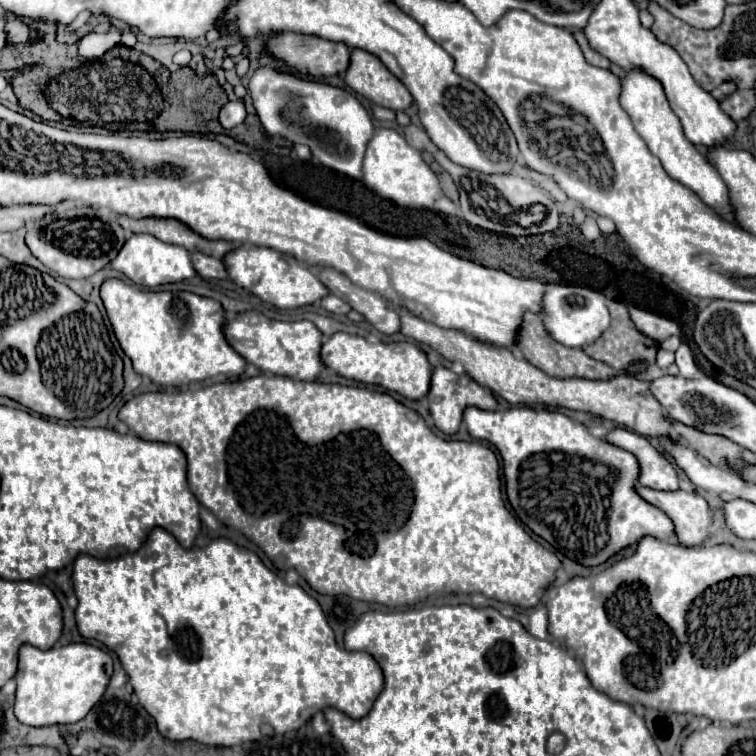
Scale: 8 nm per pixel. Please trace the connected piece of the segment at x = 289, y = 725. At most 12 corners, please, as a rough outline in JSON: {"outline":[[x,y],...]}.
{"outline":[[227,538],[79,554],[79,634],[169,740],[241,746],[383,690]]}

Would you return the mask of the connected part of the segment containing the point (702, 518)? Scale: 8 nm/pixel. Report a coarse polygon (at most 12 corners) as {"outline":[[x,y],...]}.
{"outline":[[635,486],[673,522],[679,544],[707,538],[711,512],[703,496]]}

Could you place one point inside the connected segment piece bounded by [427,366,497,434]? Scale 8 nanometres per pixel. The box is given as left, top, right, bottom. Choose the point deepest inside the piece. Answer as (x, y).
(450, 393)

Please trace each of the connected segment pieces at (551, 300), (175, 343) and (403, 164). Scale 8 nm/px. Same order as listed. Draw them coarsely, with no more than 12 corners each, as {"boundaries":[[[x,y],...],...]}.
{"boundaries":[[[547,284],[539,316],[567,348],[609,328],[601,292]],[[115,278],[101,300],[133,370],[179,388],[247,362],[219,302]],[[377,128],[363,182],[405,208],[433,208],[437,176],[393,128]]]}

